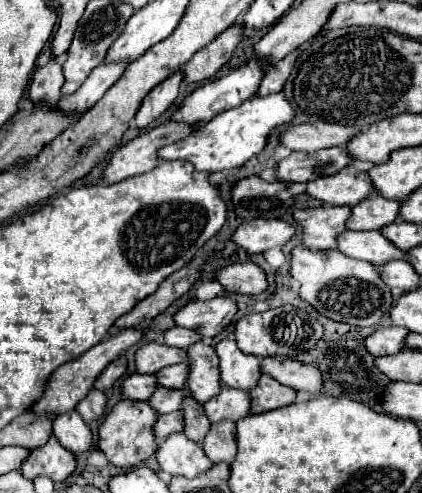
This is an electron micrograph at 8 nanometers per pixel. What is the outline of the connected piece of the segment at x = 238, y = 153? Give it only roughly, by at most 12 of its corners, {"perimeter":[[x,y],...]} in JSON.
{"perimeter":[[284,92],[254,96],[160,150],[200,172],[242,166],[294,120]]}

